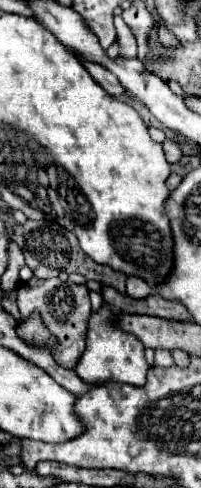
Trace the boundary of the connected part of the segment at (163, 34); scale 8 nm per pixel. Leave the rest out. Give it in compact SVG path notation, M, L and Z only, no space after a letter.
M157 18L157 21L159 23L159 31L158 31L158 37L162 45L176 48L179 46L178 40L165 28L162 19Z

